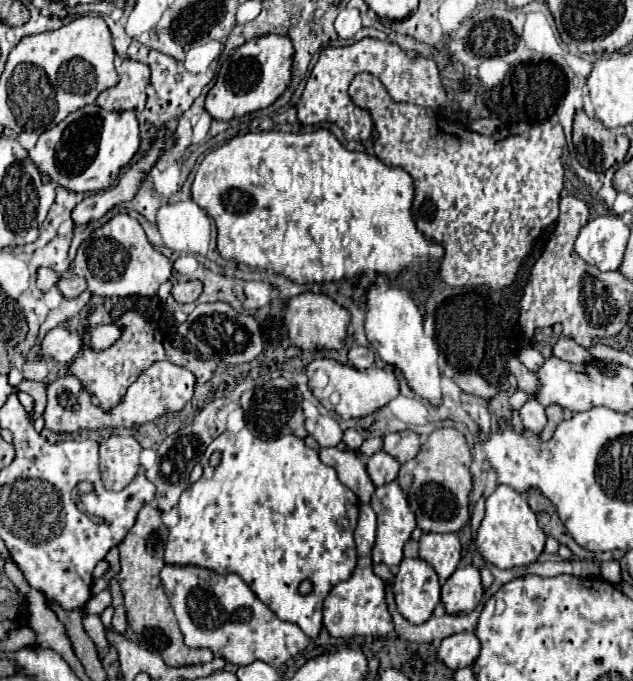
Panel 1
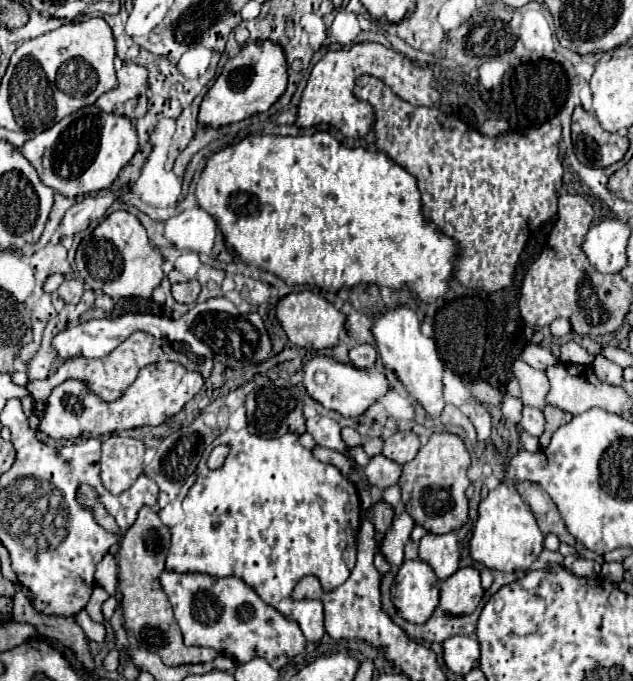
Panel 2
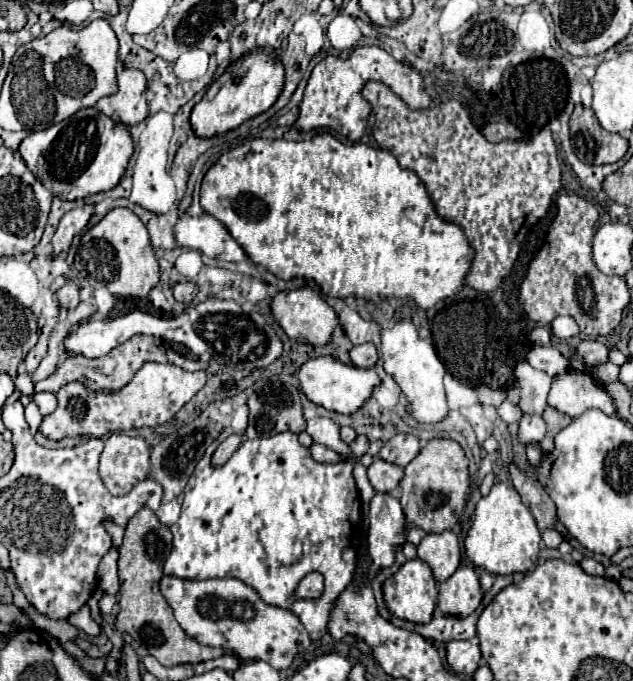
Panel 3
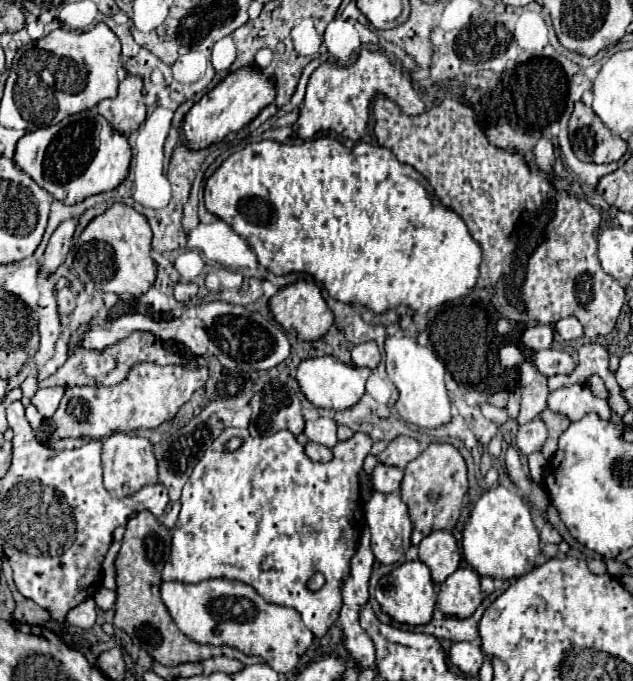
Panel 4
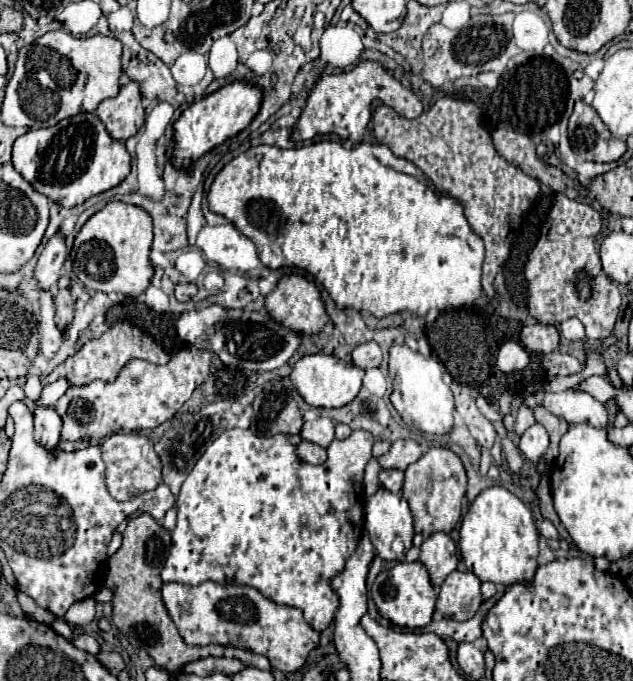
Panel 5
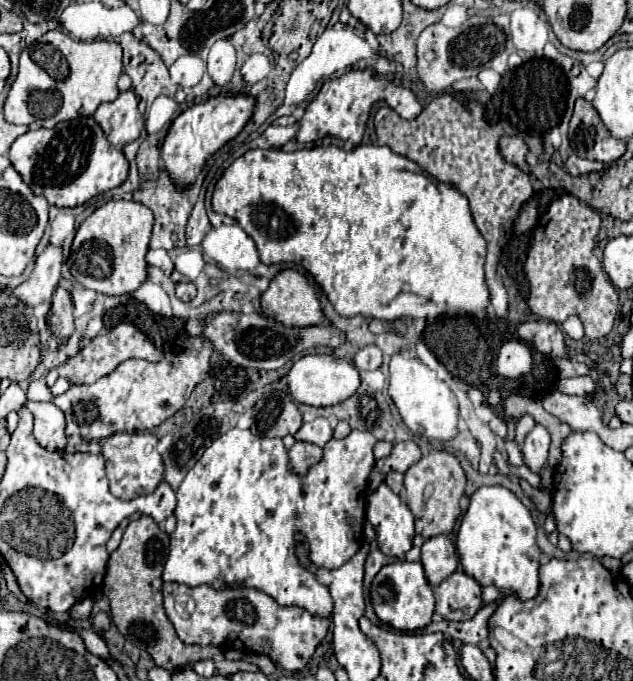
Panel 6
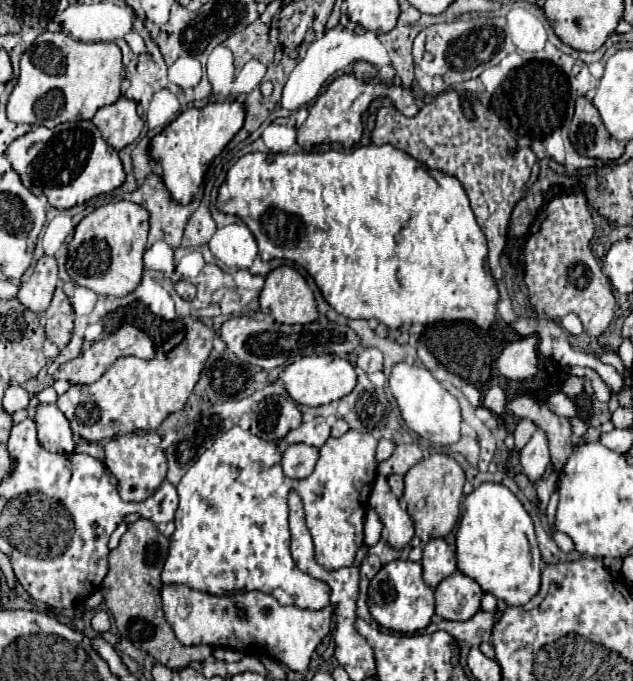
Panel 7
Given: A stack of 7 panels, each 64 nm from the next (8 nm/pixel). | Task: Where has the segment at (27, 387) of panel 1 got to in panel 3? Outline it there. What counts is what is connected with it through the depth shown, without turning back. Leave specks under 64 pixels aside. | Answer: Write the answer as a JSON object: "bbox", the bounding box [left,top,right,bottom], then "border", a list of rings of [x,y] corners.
{"bbox":[34,334,208,392],"border":[[[136,334],[132,336],[128,342],[124,342],[122,346],[114,348],[108,356],[98,358],[98,360],[84,360],[84,356],[70,356],[66,358],[66,362],[62,366],[58,366],[58,370],[48,376],[46,380],[40,380],[34,384],[34,392],[56,392],[60,386],[64,386],[64,382],[82,382],[96,392],[118,392],[120,388],[124,388],[132,376],[140,370],[142,364],[146,362],[172,362],[172,364],[180,364],[186,370],[206,370],[208,362],[194,362],[194,360],[186,360],[184,356],[172,352],[170,348],[166,348],[164,344],[158,344],[156,338],[152,336],[144,336],[144,334]]]}

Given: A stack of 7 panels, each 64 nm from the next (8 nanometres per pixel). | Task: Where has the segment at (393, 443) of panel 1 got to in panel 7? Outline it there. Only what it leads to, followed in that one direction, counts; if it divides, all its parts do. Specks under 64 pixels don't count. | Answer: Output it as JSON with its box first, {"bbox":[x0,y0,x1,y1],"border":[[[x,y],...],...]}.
{"bbox":[378,444,422,474],"border":[[[398,444],[394,454],[378,464],[378,474],[406,474],[414,464],[422,460],[422,450],[416,444]]]}

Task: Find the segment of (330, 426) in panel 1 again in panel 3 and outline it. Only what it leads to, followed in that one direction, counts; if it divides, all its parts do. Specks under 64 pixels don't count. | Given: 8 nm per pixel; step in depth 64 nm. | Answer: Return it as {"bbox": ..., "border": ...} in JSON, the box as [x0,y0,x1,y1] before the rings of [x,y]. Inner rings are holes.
{"bbox":[306,416,375,504],"border":[[[318,416],[318,418],[312,418],[312,420],[308,420],[306,432],[314,438],[314,442],[332,448],[332,450],[338,452],[340,456],[344,456],[344,458],[352,456],[350,446],[340,440],[340,426],[338,426],[334,420],[330,420],[330,418],[320,418],[320,416]],[[356,464],[353,469],[353,476],[355,478],[358,491],[360,492],[359,495],[362,499],[362,502],[364,504],[370,503],[375,491],[368,480],[367,468],[363,465]]]}

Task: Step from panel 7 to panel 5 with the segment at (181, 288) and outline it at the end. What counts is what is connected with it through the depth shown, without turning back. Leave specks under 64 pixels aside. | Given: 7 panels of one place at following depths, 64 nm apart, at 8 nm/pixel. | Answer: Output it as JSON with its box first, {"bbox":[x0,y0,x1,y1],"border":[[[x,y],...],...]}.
{"bbox":[176,284,198,302],"border":[[[176,284],[176,300],[178,302],[188,302],[196,296],[198,288],[196,284]]]}

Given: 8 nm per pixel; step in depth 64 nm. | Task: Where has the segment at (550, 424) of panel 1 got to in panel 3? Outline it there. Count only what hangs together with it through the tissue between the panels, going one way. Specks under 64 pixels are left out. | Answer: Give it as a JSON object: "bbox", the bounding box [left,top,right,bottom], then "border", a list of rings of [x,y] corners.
{"bbox":[544,406,570,452],"border":[[[546,406],[546,410],[544,410],[544,422],[546,422],[548,432],[546,432],[546,440],[544,440],[544,452],[550,452],[554,448],[554,436],[568,424],[568,420],[570,418],[566,414],[558,412],[552,406]]]}

